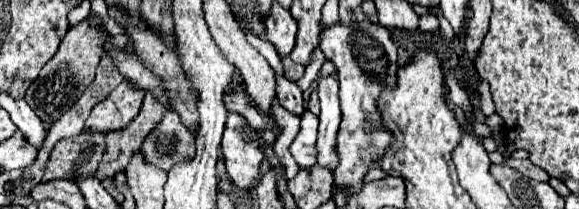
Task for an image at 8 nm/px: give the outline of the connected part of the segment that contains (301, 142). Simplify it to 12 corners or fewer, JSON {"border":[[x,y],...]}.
{"border":[[301,116],[301,130],[291,144],[299,168],[313,168],[319,118]]}

